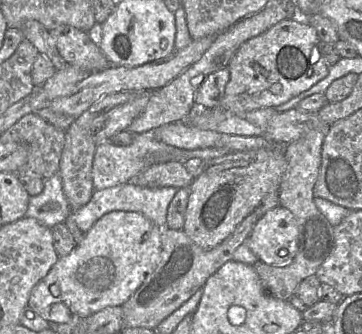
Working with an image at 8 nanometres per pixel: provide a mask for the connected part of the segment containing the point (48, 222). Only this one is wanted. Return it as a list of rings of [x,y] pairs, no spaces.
[[[59,173],[44,179],[43,184],[43,191],[39,195],[29,197],[25,217],[35,218],[42,225],[53,228],[65,222],[70,215],[70,206]]]

